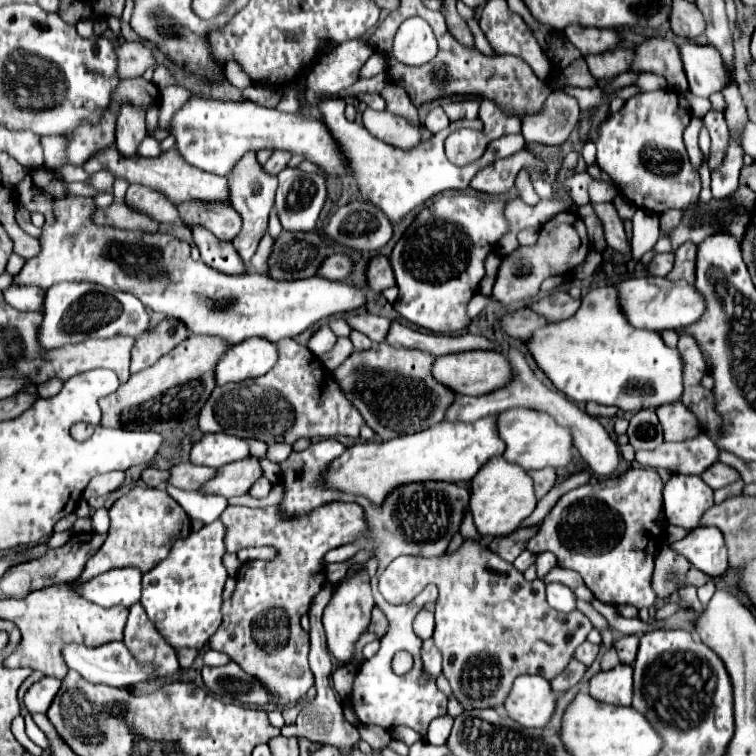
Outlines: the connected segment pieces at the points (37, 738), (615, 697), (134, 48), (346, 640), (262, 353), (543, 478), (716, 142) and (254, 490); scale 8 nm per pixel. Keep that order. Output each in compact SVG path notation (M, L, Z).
M30 714L26 716L26 734L28 734L28 738L30 738L36 746L40 746L42 750L50 750L50 740L48 740L46 734L32 722L32 716L30 716Z
M618 664L608 672L598 672L590 680L590 696L606 704L632 704L632 666Z
M124 42L118 46L118 74L120 78L138 78L148 68L156 66L152 46L146 42Z
M358 574L346 582L340 584L340 588L334 592L332 600L328 602L324 610L324 630L326 630L326 644L328 652L338 660L338 664L348 664L354 656L356 642L362 636L362 632L370 624L370 612L374 608L374 598L370 592L370 578L366 574Z
M248 338L220 358L216 370L216 384L224 386L226 382L242 382L246 378L264 376L278 362L278 346L266 338Z
M546 468L546 470L530 470L534 478L534 488L536 488L536 498L540 500L550 492L550 488L556 484L556 472Z
M710 110L704 116L704 124L712 138L708 166L710 166L710 170L714 170L714 166L718 166L718 162L722 162L722 150L726 150L726 142L728 142L728 128L722 118L722 112L716 112L716 110Z
M260 478L260 480L250 488L250 494L252 494L254 498L266 498L266 496L270 494L270 490L272 490L270 480L268 480L268 478Z

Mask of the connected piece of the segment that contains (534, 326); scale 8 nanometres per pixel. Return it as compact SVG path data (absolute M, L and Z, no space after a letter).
M522 308L522 310L518 310L516 314L506 316L506 318L502 320L502 328L504 328L510 336L518 336L518 338L524 338L524 340L530 340L532 334L534 334L538 328L546 326L546 324L548 324L546 318L542 318L540 314L536 314L536 312L530 310L530 308Z

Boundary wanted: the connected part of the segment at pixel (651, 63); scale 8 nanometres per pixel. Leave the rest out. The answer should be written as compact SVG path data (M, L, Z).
M648 38L636 44L630 70L662 74L668 80L670 90L678 90L678 94L688 92L682 60L678 58L678 46L666 38Z

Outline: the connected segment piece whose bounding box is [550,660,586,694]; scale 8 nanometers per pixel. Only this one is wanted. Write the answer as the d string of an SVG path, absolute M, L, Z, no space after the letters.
M572 660L570 666L568 666L558 678L554 678L554 680L550 682L550 684L552 684L552 690L558 692L558 694L570 690L572 686L576 686L576 684L582 680L584 672L586 672L586 666L584 666L582 662L578 662L578 660Z

